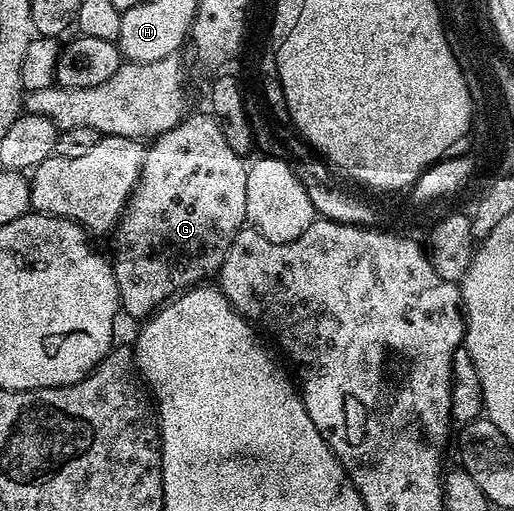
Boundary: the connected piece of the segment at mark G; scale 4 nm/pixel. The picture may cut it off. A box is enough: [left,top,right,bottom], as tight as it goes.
[112,114,248,322]

